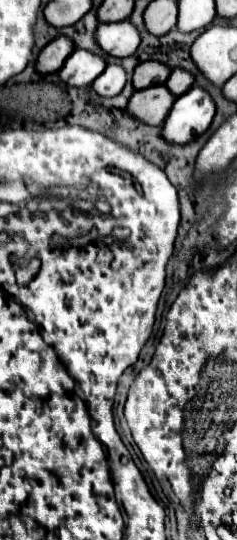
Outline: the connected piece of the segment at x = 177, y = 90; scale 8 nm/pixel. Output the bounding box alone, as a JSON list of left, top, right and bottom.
[167,68,195,96]

